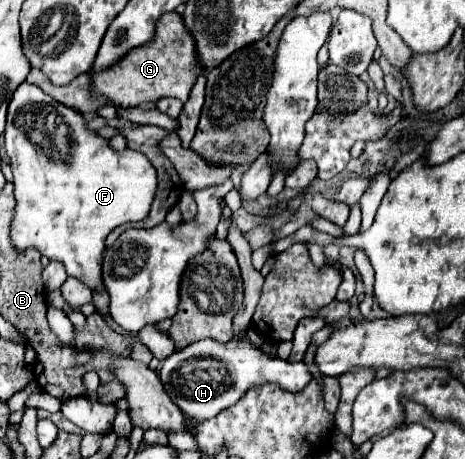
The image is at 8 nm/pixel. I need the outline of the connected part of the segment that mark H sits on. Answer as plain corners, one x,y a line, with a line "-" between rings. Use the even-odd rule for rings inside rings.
249,329
243,331
243,337
233,337
231,341
227,341
227,345
203,339
199,343
187,345
187,349
175,351
163,361
159,375
165,391
169,393
173,403
183,409
185,415
197,421
205,421
215,417
219,411
235,405
255,385
277,383
281,389
297,393
311,381
311,373
303,361
293,363
287,359
271,357
249,341
247,331

